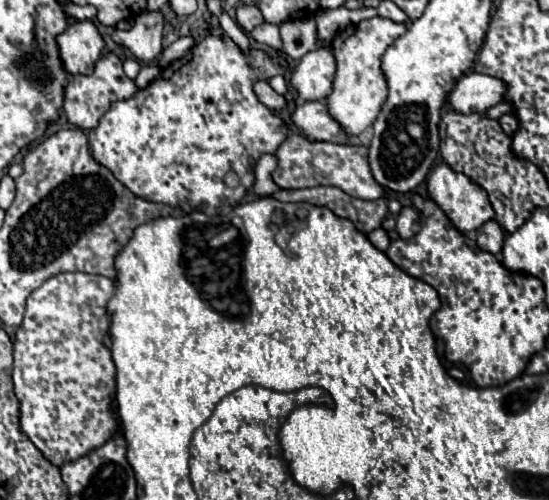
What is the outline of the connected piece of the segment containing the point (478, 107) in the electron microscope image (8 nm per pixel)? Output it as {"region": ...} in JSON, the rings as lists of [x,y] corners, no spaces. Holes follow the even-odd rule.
{"region":[[[472,71],[456,81],[456,89],[448,93],[448,103],[458,113],[482,113],[488,107],[498,105],[504,99],[504,91],[506,85],[500,79]],[[462,97],[468,97],[468,111]]]}

